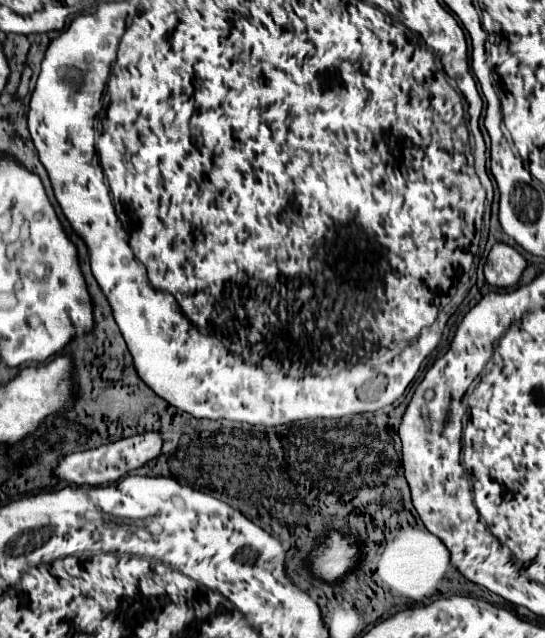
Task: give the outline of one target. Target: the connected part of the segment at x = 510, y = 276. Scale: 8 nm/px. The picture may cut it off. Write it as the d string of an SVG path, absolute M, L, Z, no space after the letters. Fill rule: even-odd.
M494 244L484 266L484 276L490 286L510 288L518 284L524 268L526 260L520 252L508 244Z

